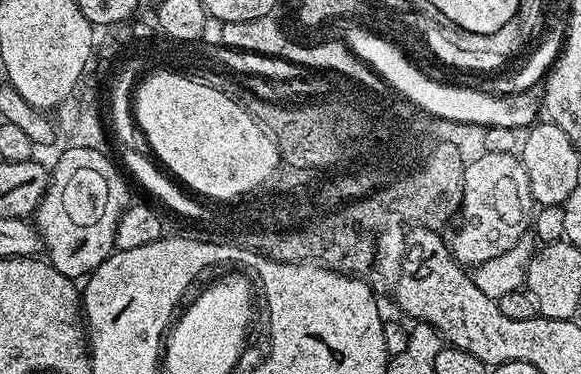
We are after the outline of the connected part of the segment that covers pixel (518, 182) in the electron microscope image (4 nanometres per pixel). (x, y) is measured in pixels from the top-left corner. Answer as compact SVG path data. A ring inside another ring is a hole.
M481 152L476 159L465 164L463 191L458 214L454 215L452 222L445 232L450 253L464 267L477 267L494 259L498 255L506 254L508 250L523 240L531 225L536 202L531 193L528 182L528 173L524 169L521 158L517 154L506 152Z

